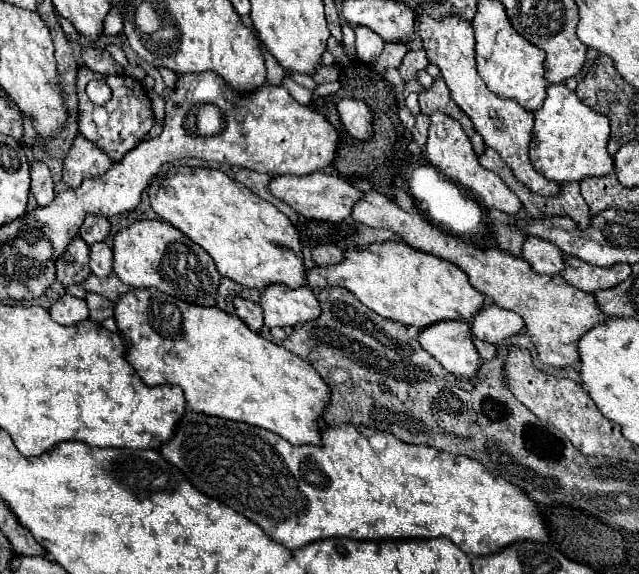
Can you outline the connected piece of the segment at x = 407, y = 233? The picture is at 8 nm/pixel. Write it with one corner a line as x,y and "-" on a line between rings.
370,190
352,212
352,220
370,226
370,228
386,228
402,238
404,244
424,250
430,254
436,254
438,258
444,258
448,262
454,262
460,270
464,270
470,278
470,284
482,292
486,298
496,302
500,308
512,310
524,320
524,330
532,338
532,344
536,346
538,360
542,364
550,364
556,368
576,366
578,364
578,350
576,342
580,334
584,334
594,324
600,324
606,320
606,316
596,308
594,296
588,292
582,292
568,282
564,282
558,276
542,276
530,270
528,262
522,258
512,256
506,250
500,248
480,248
472,242
466,242
458,236
450,236
448,232
442,232
434,224
430,224
422,214
418,212
404,212
396,202
392,202
388,196

